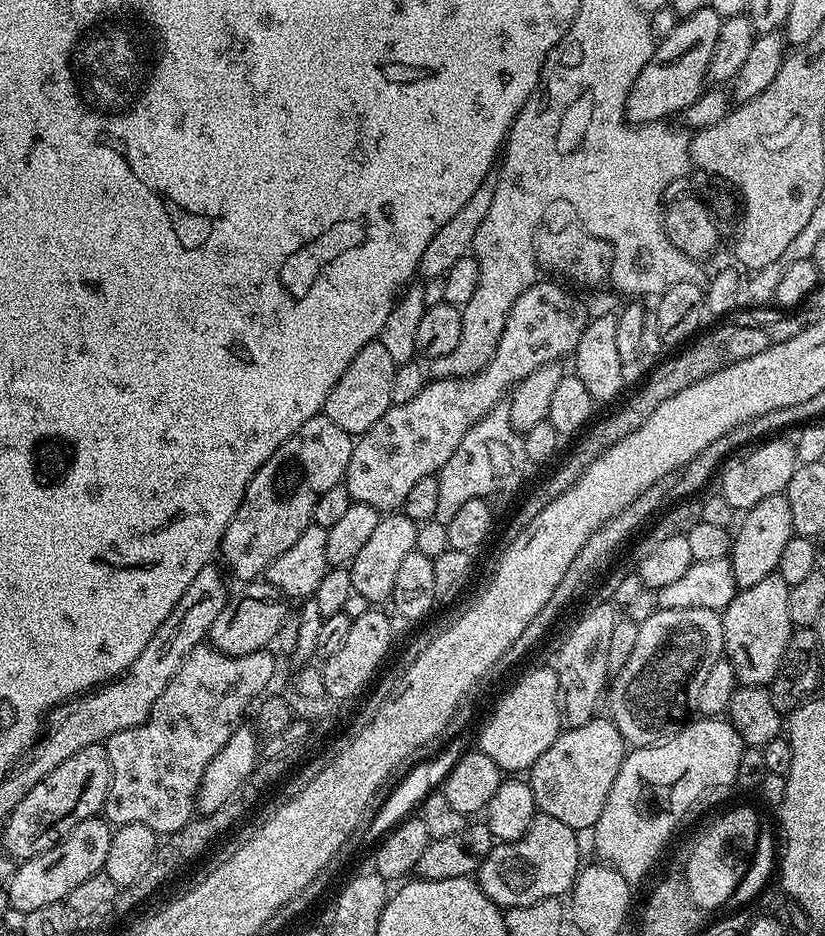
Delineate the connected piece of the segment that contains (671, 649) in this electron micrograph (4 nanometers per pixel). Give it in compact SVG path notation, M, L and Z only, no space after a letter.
M660 608L638 630L638 642L626 666L622 666L611 677L606 688L606 712L616 729L624 735L632 746L660 744L679 732L693 719L698 702L698 690L706 673L724 656L724 621L721 613L710 610L687 608L686 610L666 610Z

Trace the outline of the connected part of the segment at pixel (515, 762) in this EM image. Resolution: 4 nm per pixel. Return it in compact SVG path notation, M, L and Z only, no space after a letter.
M555 667L536 668L528 672L504 697L500 705L492 712L488 725L480 732L479 751L485 752L489 758L505 773L520 774L523 770L531 769L534 761L556 741L560 735L562 725L560 723L560 691L558 690L558 678Z

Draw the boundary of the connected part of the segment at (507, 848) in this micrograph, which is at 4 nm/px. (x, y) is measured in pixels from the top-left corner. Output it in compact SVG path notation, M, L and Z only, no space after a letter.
M537 815L522 838L493 843L492 849L484 855L484 861L476 869L474 879L486 898L493 900L501 910L530 906L546 898L567 897L582 867L576 836L577 829L566 826L566 822Z

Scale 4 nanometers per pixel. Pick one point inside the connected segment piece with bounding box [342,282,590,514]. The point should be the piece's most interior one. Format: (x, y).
(413, 440)

